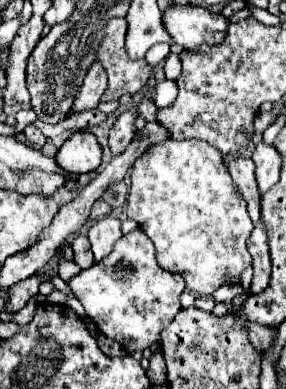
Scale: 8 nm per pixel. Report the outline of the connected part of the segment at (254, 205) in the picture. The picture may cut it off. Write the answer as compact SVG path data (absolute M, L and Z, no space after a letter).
M247 156L231 158L229 164L227 164L227 172L231 174L231 178L237 184L239 192L247 200L247 208L249 208L251 220L257 222L261 218L261 214L259 214L261 196L259 196L257 182L255 182L255 166L253 166L253 160L247 158Z

